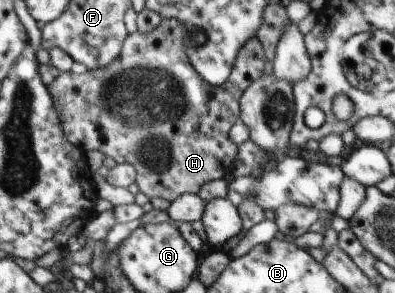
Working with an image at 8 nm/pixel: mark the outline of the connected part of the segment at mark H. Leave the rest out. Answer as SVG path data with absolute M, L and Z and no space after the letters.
M162 19L160 25L150 31L150 33L140 33L136 30L134 33L128 34L128 37L124 40L120 55L116 57L111 64L106 65L102 69L87 70L82 74L75 74L69 71L68 73L61 73L58 77L55 77L54 81L47 86L48 93L52 95L52 101L56 101L56 111L60 113L60 121L64 129L64 137L72 143L80 147L85 153L89 150L98 150L104 153L108 157L112 157L116 163L128 163L134 167L137 171L136 183L138 184L139 191L145 193L150 199L154 197L162 197L173 202L180 195L189 193L197 194L200 191L202 185L210 180L222 179L227 177L228 174L232 174L234 159L236 159L236 153L238 146L234 145L229 138L230 128L234 125L236 119L240 117L240 98L245 89L252 81L256 81L258 77L262 77L264 74L264 67L266 67L266 53L263 49L263 45L257 37L252 37L248 46L245 49L240 50L234 62L230 77L224 85L213 86L208 82L198 80L196 71L188 59L186 47L192 44L200 44L204 41L205 37L201 32L188 33L188 29L184 29L178 21L173 19Z

